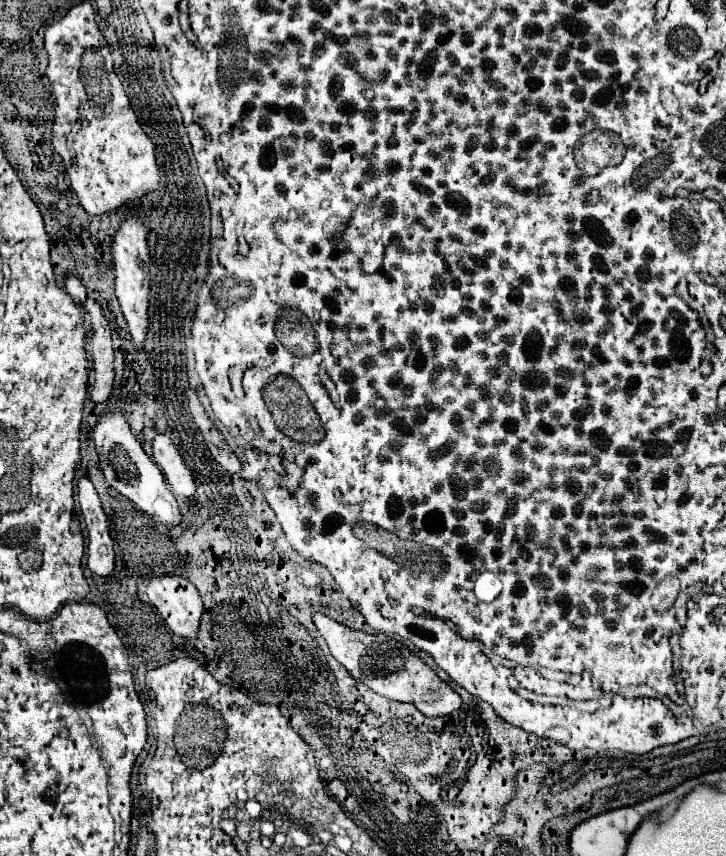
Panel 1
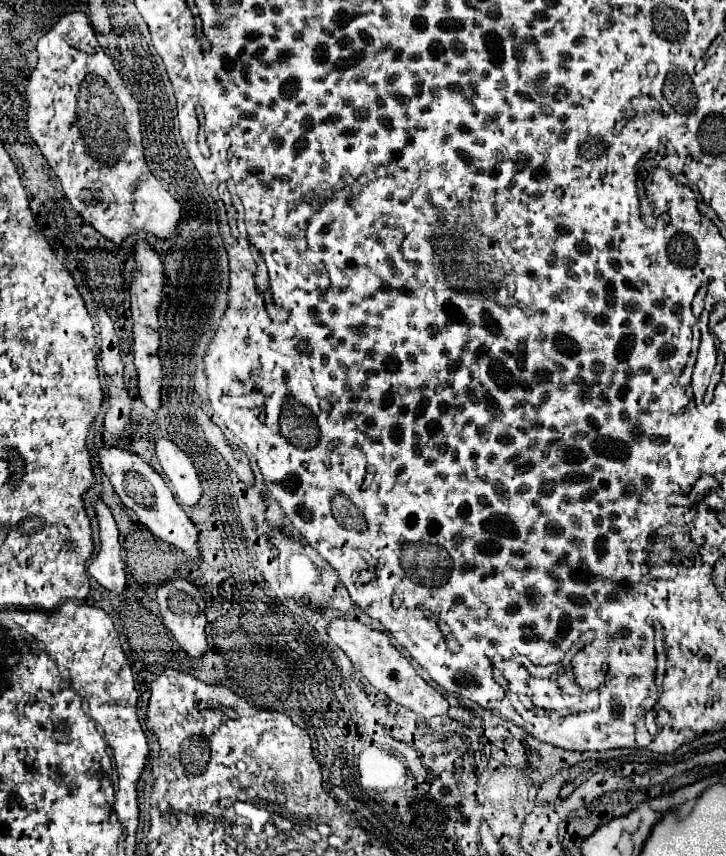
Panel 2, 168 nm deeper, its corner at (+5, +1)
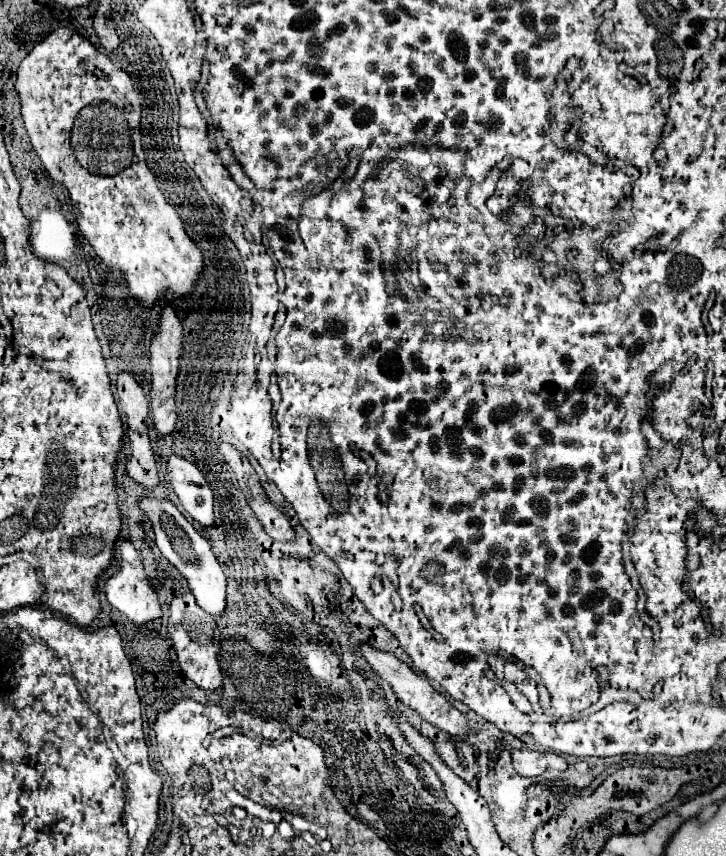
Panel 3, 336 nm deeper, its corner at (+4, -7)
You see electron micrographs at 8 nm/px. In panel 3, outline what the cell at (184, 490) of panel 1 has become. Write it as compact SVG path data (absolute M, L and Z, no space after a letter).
M170 456L168 460L168 480L182 504L182 508L192 514L192 518L208 528L214 526L214 514L212 514L212 504L214 496L204 480L202 472L188 460Z

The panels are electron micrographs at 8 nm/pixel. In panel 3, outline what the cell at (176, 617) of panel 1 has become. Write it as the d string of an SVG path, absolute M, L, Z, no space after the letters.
M192 594L176 596L170 604L170 622L168 632L174 642L178 662L182 666L182 672L186 678L190 678L198 688L206 692L216 692L222 688L222 668L218 662L218 650L220 650L220 630L214 622L214 618L200 610L200 606L194 602Z

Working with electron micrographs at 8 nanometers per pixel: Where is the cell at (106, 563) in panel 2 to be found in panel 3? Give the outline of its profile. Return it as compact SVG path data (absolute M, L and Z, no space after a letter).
M130 542L120 544L120 558L122 558L120 570L106 582L108 602L138 626L144 626L148 622L154 622L154 620L162 618L162 604L158 600L158 594L150 586L150 580L145 574L141 557Z

